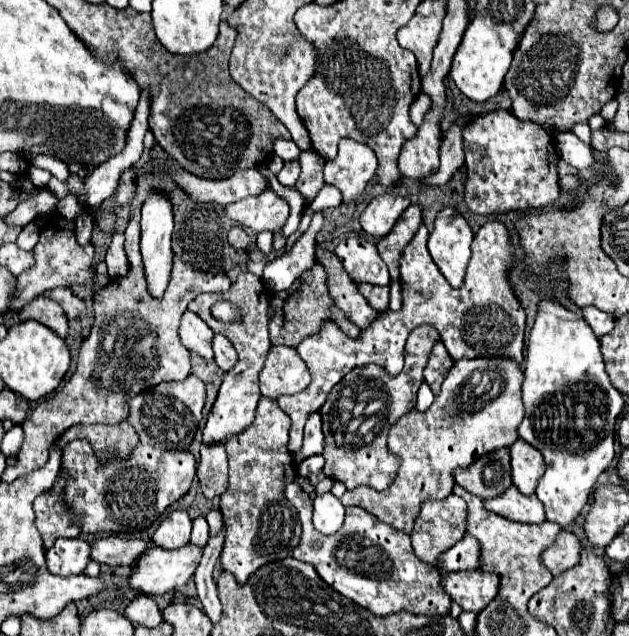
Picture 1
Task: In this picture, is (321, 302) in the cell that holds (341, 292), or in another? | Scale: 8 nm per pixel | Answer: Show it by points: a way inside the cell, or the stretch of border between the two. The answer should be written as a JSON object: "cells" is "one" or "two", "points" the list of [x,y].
{"cells":"two","points":[[316,263],[322,265],[325,270],[328,292],[333,298],[334,304],[362,332]]}

